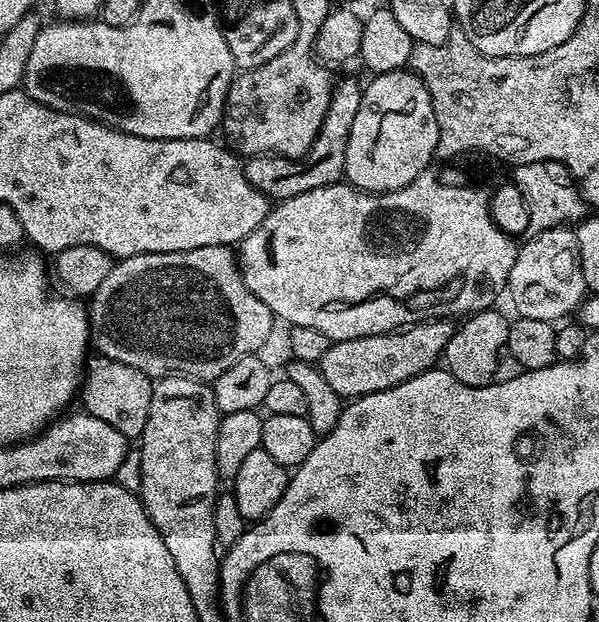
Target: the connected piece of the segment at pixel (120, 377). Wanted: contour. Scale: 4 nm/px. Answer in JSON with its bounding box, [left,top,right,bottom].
[78,356,153,440]

